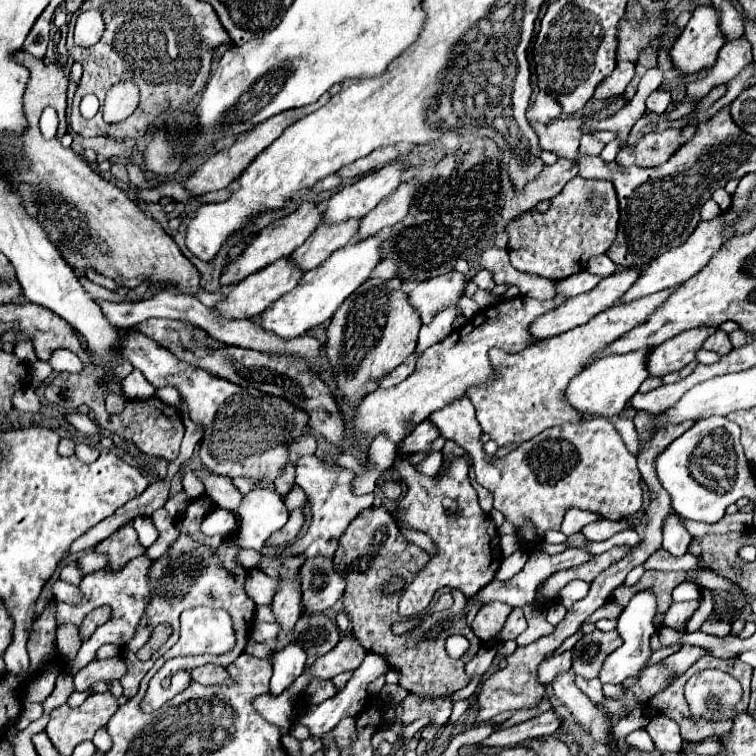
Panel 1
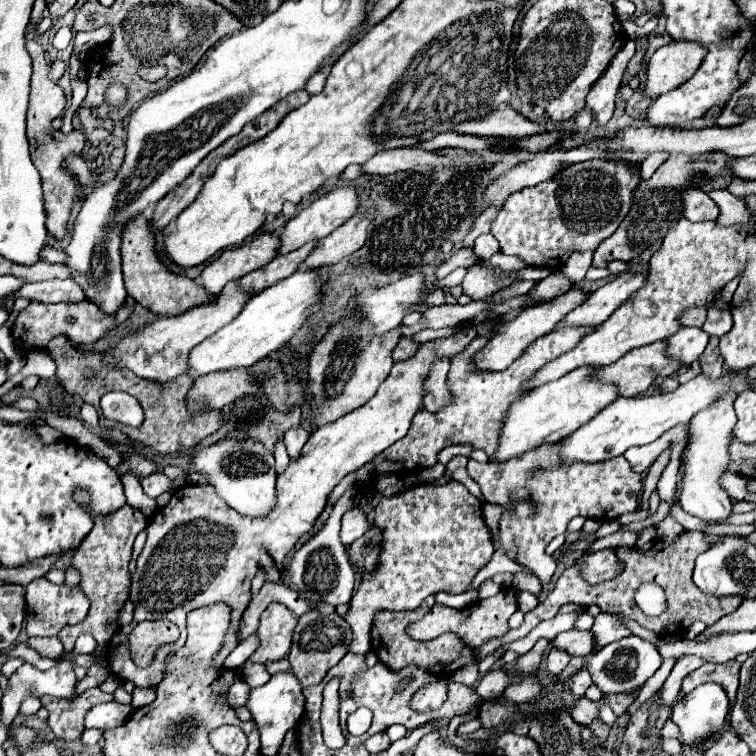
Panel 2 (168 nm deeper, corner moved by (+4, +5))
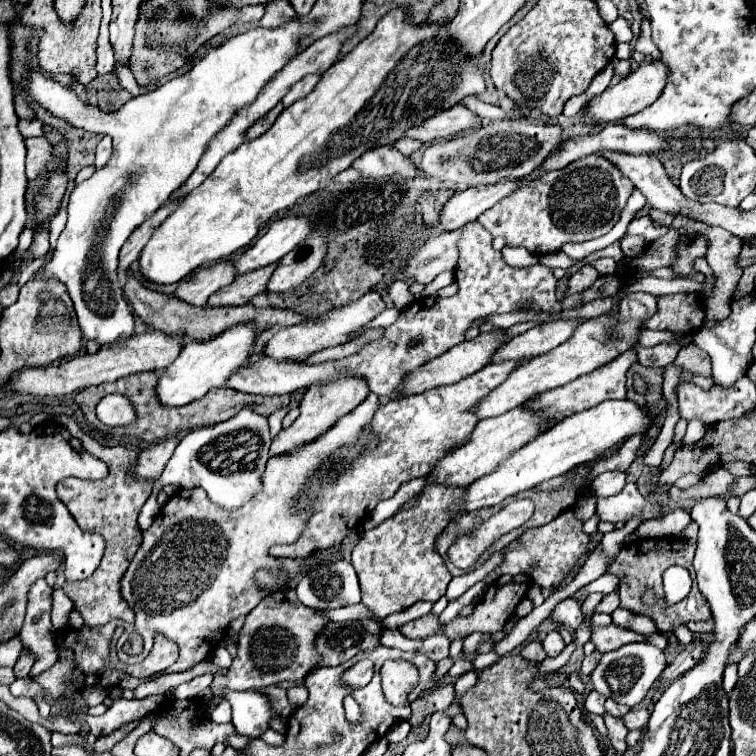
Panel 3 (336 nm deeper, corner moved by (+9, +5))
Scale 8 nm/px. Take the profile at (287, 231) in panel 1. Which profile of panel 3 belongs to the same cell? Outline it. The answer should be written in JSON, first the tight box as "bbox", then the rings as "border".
{"bbox":[173,262,235,306],"border":[[[217,262],[215,266],[199,268],[189,278],[181,280],[173,296],[185,300],[193,306],[205,306],[207,298],[219,288],[231,284],[235,278],[235,270],[231,262]]]}

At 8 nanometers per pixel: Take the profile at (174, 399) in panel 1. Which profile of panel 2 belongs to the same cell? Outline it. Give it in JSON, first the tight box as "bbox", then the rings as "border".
{"bbox":[106,280,250,380],"border":[[[232,280],[214,298],[214,304],[200,304],[200,308],[190,308],[190,312],[182,316],[162,316],[160,320],[148,324],[136,334],[126,336],[106,352],[106,362],[126,366],[134,374],[148,380],[174,380],[174,376],[180,376],[188,370],[186,360],[190,350],[208,336],[212,336],[212,332],[222,328],[222,324],[230,324],[230,320],[234,320],[234,316],[242,312],[246,300],[250,300],[250,296],[242,296],[242,292],[238,292],[238,280]]]}

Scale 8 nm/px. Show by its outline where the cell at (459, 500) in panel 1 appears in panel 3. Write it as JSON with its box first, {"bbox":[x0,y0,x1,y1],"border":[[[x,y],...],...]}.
{"bbox":[351,484,463,618],"border":[[[441,484],[427,486],[419,498],[419,504],[409,510],[397,512],[393,518],[381,522],[373,530],[365,530],[359,544],[353,548],[351,564],[357,570],[363,604],[377,616],[387,618],[393,612],[401,612],[417,600],[437,602],[451,582],[451,574],[445,568],[441,556],[435,550],[437,534],[449,522],[449,506],[461,500],[463,488],[445,488]]]}

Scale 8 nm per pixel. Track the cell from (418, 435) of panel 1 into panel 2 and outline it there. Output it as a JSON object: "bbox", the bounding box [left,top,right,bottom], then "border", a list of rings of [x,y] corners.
{"bbox":[372,328,594,480],"border":[[[558,328],[530,344],[530,348],[510,368],[502,372],[476,368],[474,354],[482,348],[482,344],[486,344],[486,338],[478,336],[474,342],[470,342],[470,348],[466,348],[450,362],[448,388],[454,394],[454,400],[440,412],[420,410],[414,416],[408,434],[394,442],[390,448],[386,448],[386,452],[378,454],[378,458],[374,458],[376,466],[372,472],[372,480],[380,472],[404,474],[430,468],[436,464],[436,454],[450,444],[470,444],[474,448],[482,448],[488,456],[492,456],[492,452],[496,452],[498,446],[498,432],[502,430],[502,420],[510,410],[510,402],[520,400],[528,394],[522,392],[522,384],[528,384],[530,376],[534,376],[538,368],[542,368],[550,360],[556,360],[558,356],[562,356],[562,352],[570,352],[570,348],[574,348],[574,344],[578,344],[578,340],[586,336],[586,332],[594,332],[594,328]]]}

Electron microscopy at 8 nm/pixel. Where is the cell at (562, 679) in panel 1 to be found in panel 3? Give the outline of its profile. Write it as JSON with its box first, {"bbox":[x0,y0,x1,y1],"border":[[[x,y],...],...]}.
{"bbox":[543,630,565,658],"border":[[[551,630],[551,632],[545,636],[545,640],[543,640],[543,648],[545,648],[545,652],[547,652],[551,658],[555,658],[555,656],[559,656],[559,654],[563,652],[565,642],[563,642],[563,638],[561,638],[561,634],[559,634],[557,630]]]}

